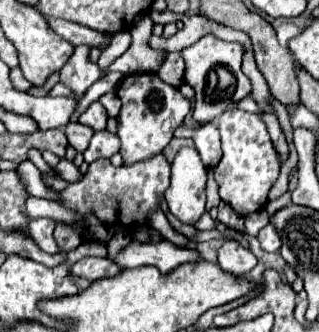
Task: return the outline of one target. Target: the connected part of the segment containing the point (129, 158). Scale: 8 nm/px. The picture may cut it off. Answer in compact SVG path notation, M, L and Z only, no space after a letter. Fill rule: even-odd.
M132 74L124 76L116 88L116 96L122 102L118 114L118 138L122 142L120 154L124 164L136 164L160 154L174 136L174 130L182 124L190 112L190 102L172 86L164 84L158 74Z

